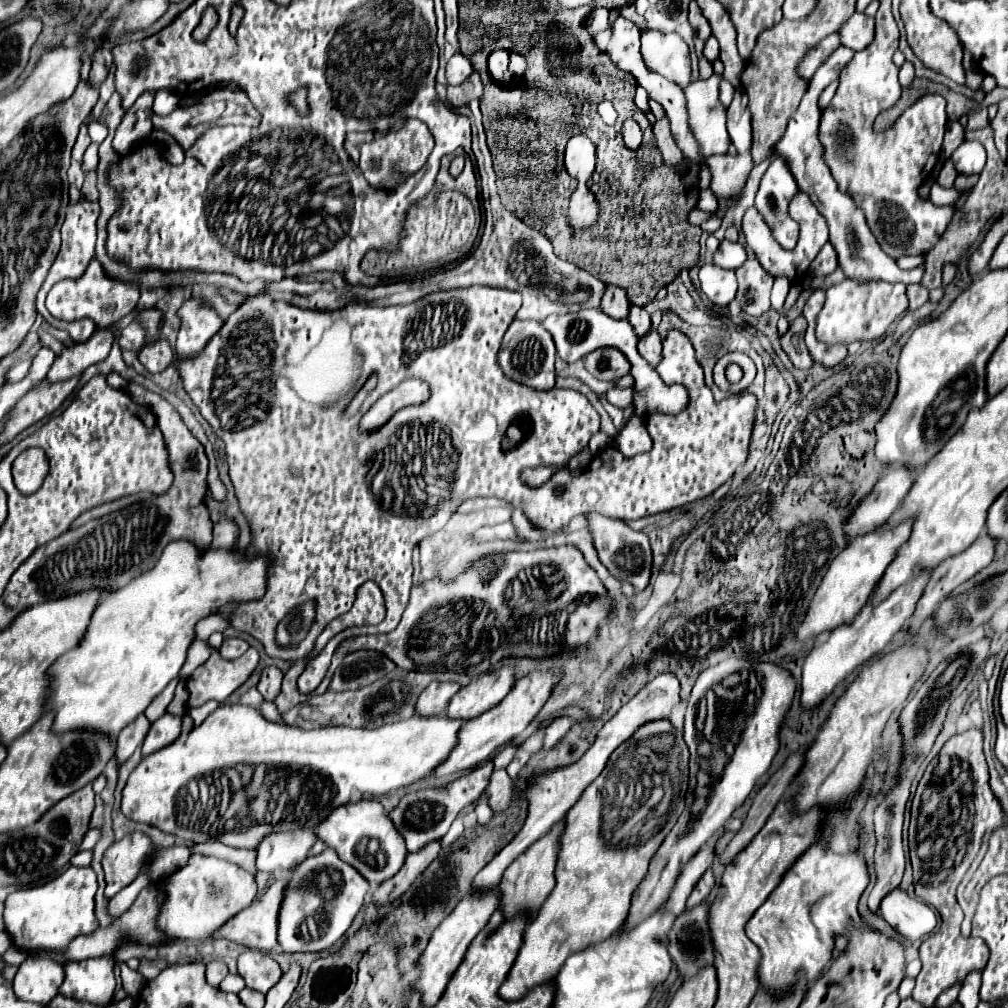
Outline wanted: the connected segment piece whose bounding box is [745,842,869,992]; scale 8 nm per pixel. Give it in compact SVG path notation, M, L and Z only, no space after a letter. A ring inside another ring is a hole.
M823 844L809 846L795 862L793 866L783 874L777 888L769 894L769 898L757 908L757 912L747 922L747 936L761 948L761 964L759 964L759 982L767 988L773 988L777 992L785 992L795 984L795 972L803 968L807 972L809 982L817 980L817 976L823 972L823 968L829 964L833 954L833 934L841 932L845 934L845 926L855 920L859 922L857 902L863 894L863 890L869 884L867 878L867 866L863 860L861 850L853 850L845 856L835 854L831 850L821 848Z

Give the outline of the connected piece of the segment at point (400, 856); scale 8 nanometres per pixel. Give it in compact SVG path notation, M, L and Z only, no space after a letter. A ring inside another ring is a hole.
M359 800L345 804L343 808L335 808L325 822L319 824L315 834L329 846L335 848L341 860L351 864L365 876L369 882L385 882L391 876L395 876L405 858L407 858L407 848L405 848L405 838L401 832L395 828L391 818L385 814L383 806L377 800Z

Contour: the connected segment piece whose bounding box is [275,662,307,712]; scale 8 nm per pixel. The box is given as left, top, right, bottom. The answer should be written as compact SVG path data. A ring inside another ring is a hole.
M295 662L295 664L289 668L289 672L285 672L281 692L279 692L279 696L275 698L275 706L279 708L279 712L285 712L285 710L293 708L295 704L299 704L299 702L303 702L303 700L307 698L305 694L299 692L297 680L295 680L295 676L299 676L299 674L303 672L303 666L305 666L303 662Z

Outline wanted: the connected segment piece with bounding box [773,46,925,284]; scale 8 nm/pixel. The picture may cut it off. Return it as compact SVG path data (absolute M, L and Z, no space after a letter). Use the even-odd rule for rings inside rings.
M839 46L829 60L815 72L815 76L811 78L811 88L807 90L807 96L801 100L797 112L791 116L785 134L781 136L781 140L775 144L775 156L783 158L793 174L793 178L797 180L799 190L803 190L805 194L811 196L811 200L815 202L817 210L825 216L827 226L829 226L829 240L837 250L839 256L839 266L843 268L843 272L853 278L853 280L865 280L865 278L877 278L877 280L887 280L887 282L903 282L903 284L915 284L921 282L923 274L925 274L925 264L915 266L911 270L901 270L895 260L891 256L887 256L875 236L871 234L863 210L855 206L855 202L849 196L843 196L837 188L837 182L833 180L825 160L823 160L823 146L817 138L817 126L819 126L819 118L821 118L821 110L817 106L817 98L823 92L825 86L829 86L833 80L839 78L841 70L847 66L847 62L855 56L855 50L847 48L847 46Z

